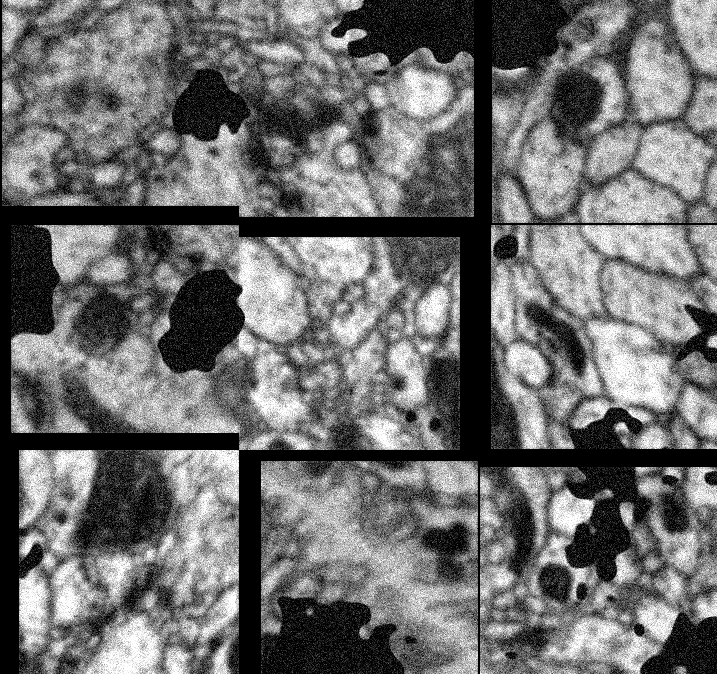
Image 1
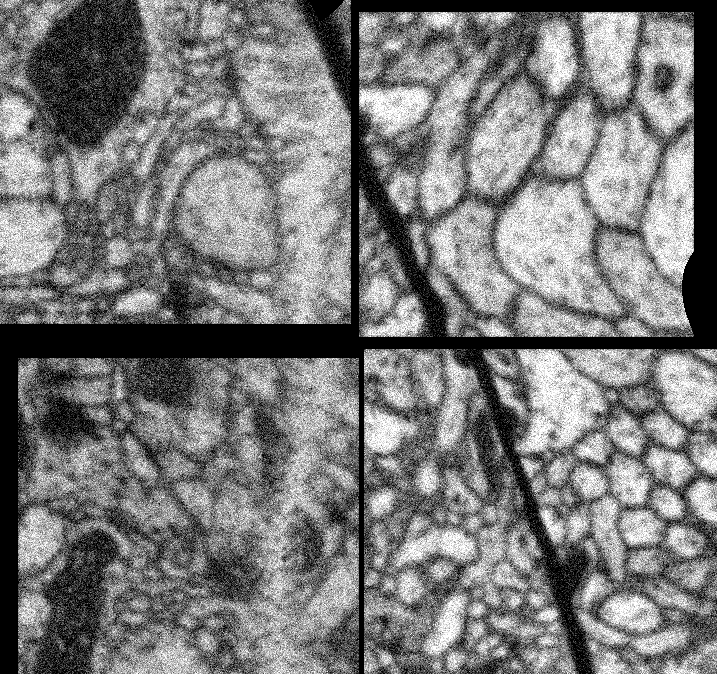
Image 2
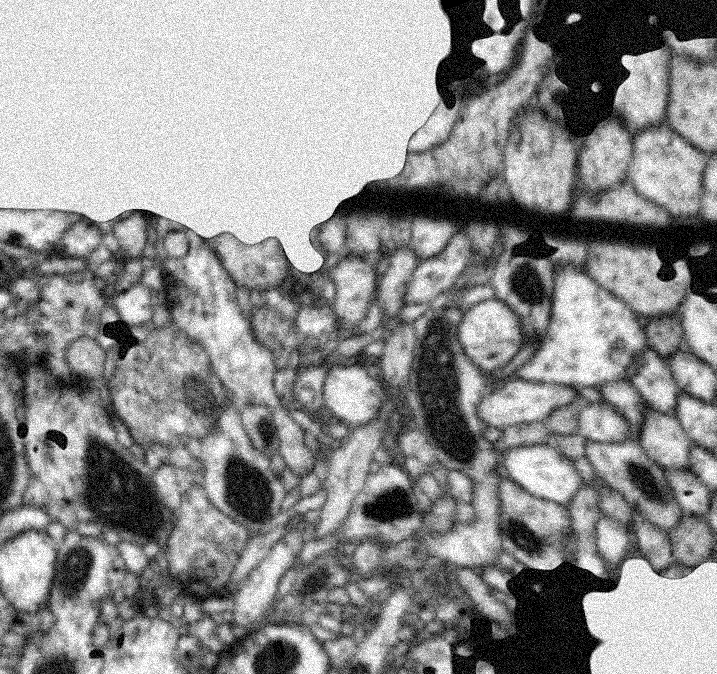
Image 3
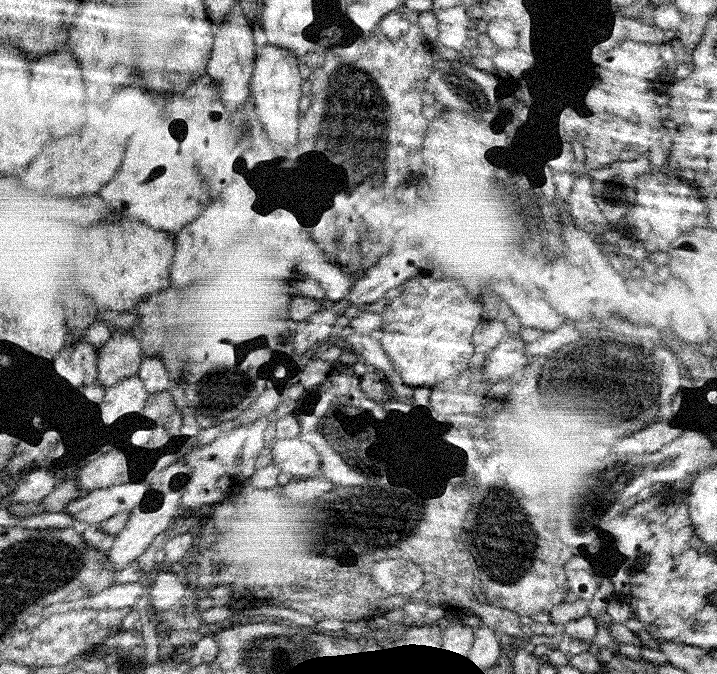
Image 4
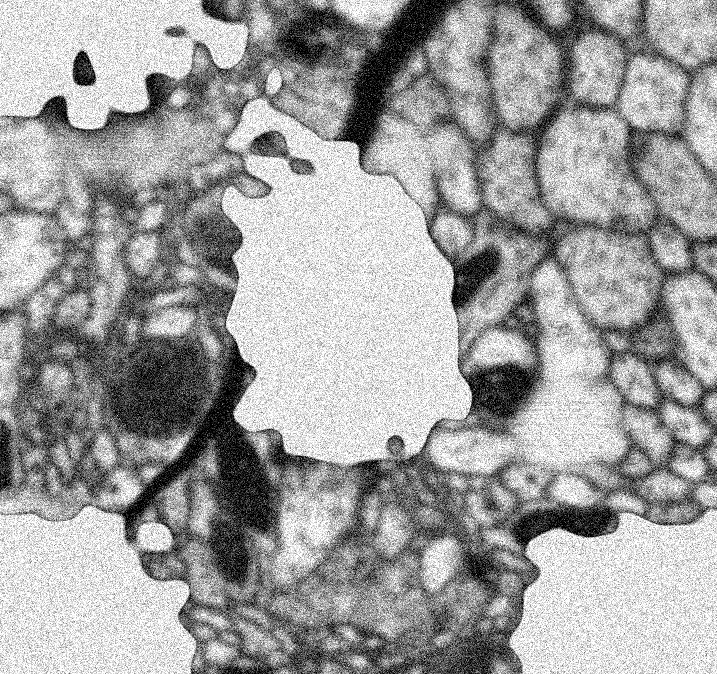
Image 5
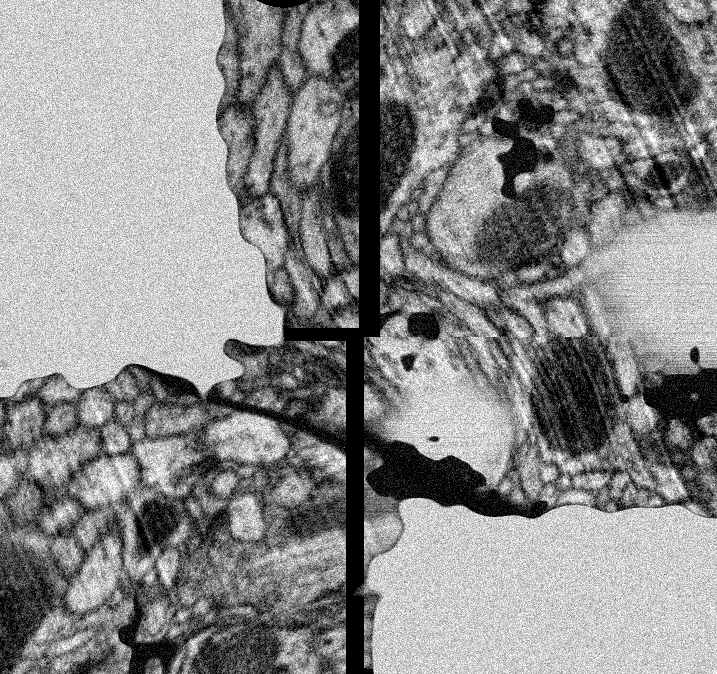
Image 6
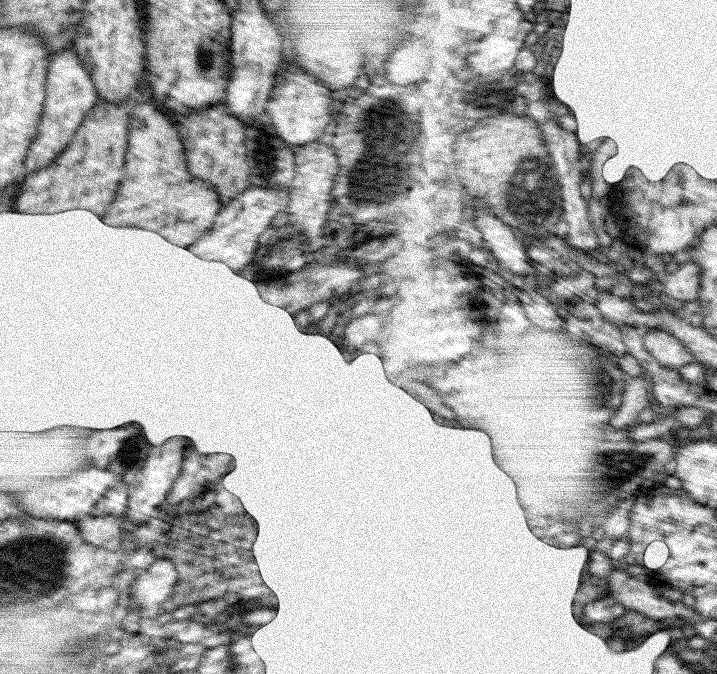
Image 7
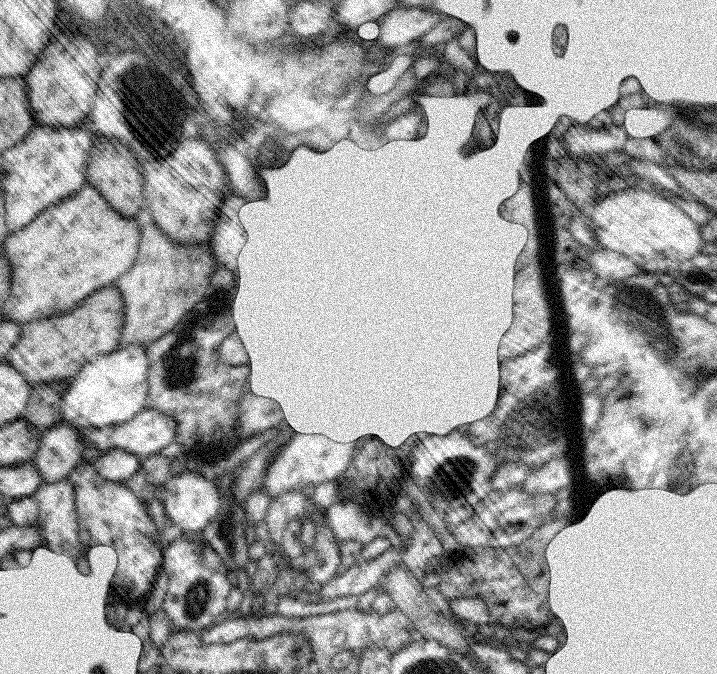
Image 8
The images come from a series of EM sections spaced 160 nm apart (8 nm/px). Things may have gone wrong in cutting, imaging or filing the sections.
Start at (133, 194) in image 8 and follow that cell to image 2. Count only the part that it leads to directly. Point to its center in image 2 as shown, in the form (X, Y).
(572, 139)

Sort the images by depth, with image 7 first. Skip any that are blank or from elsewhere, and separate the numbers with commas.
7, 4, 6, 5, 2, 3, 1, 8

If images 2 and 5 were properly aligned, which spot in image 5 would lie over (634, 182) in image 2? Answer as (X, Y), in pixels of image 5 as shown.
(672, 110)

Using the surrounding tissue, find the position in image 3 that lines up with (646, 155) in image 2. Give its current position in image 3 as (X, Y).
(686, 146)

